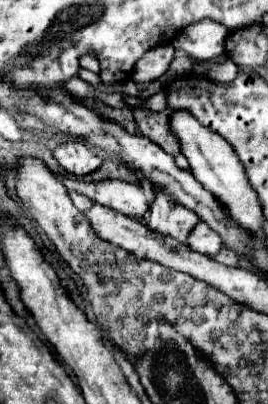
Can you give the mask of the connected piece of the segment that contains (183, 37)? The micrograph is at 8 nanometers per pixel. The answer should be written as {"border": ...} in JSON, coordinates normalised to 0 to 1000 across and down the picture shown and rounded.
{"border":[[[780,47],[720,57],[698,72],[675,72],[646,97],[646,116],[690,126],[705,141],[743,151],[780,151],[840,131],[847,72],[825,57],[787,57]]]}

